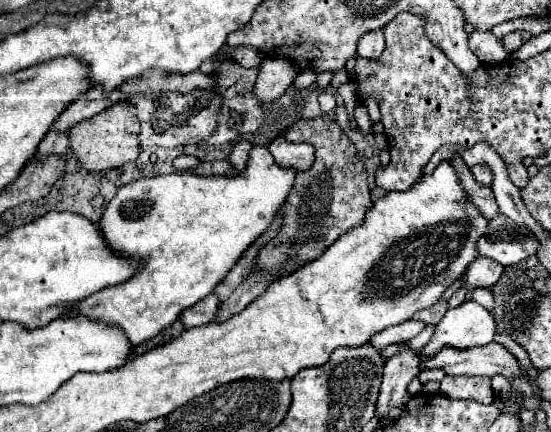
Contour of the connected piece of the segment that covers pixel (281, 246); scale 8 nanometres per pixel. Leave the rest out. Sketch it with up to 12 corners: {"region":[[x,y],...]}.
{"region":[[329,116],[297,120],[313,144],[255,270],[319,258],[373,206],[365,162]]}

